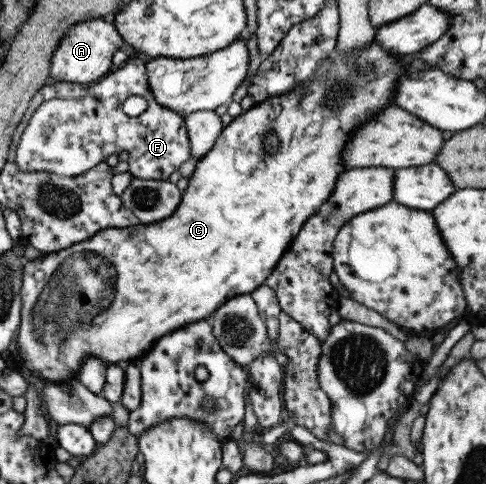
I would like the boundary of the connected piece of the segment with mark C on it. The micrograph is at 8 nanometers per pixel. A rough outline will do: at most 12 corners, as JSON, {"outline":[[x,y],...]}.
{"outline":[[376,38],[252,105],[173,215],[23,266],[46,384],[269,277],[407,70]]}

